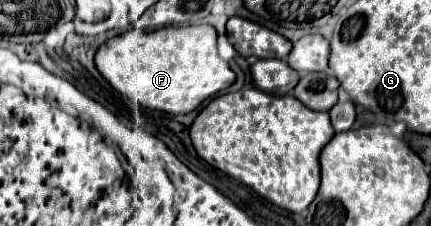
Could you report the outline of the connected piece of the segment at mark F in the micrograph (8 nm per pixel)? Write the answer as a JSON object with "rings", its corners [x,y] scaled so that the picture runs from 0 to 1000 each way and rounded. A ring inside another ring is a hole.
{"rings":[[[392,115],[369,133],[299,133],[230,204],[225,310],[306,456],[392,504],[439,504],[485,425],[531,389],[545,327],[503,239],[494,115]]]}

